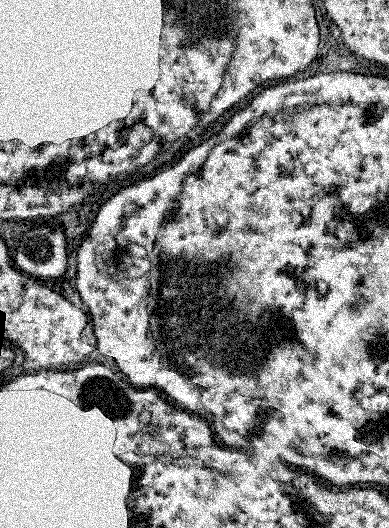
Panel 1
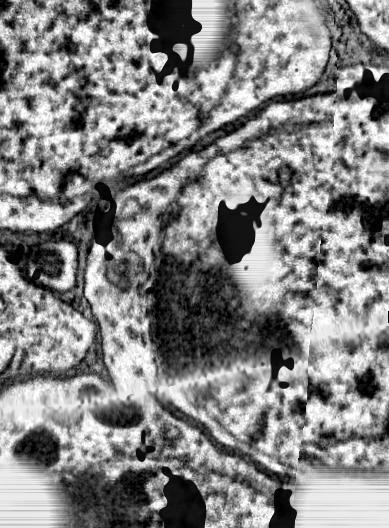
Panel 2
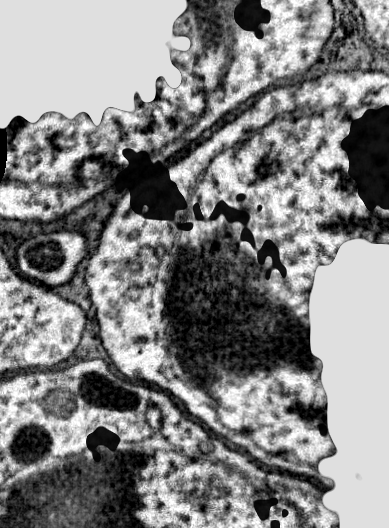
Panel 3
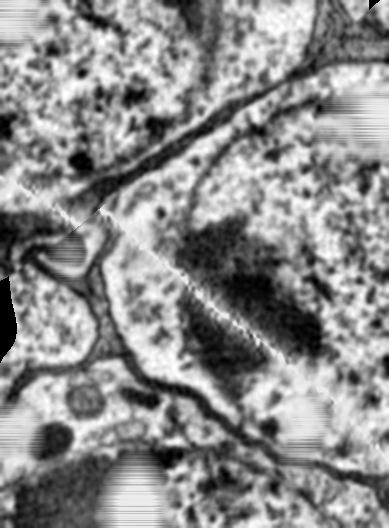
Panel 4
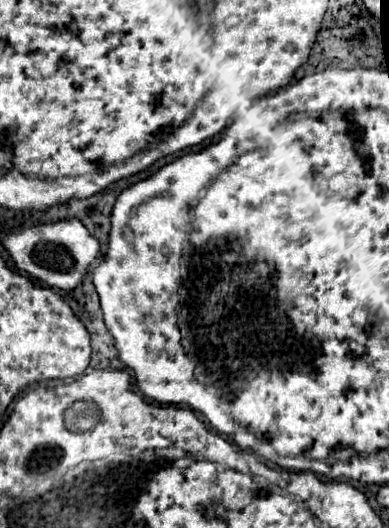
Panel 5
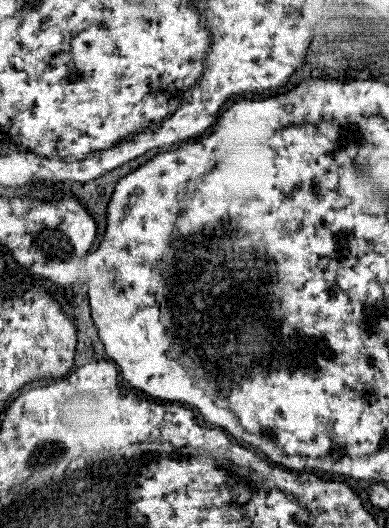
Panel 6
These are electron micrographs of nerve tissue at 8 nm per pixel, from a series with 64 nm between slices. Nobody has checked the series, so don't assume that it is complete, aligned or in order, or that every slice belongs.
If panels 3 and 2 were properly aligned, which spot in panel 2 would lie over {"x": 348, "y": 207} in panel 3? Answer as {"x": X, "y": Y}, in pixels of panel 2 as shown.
{"x": 348, "y": 195}

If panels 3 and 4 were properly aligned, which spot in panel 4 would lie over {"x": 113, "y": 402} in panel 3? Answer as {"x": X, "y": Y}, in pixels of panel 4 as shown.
{"x": 134, "y": 400}

